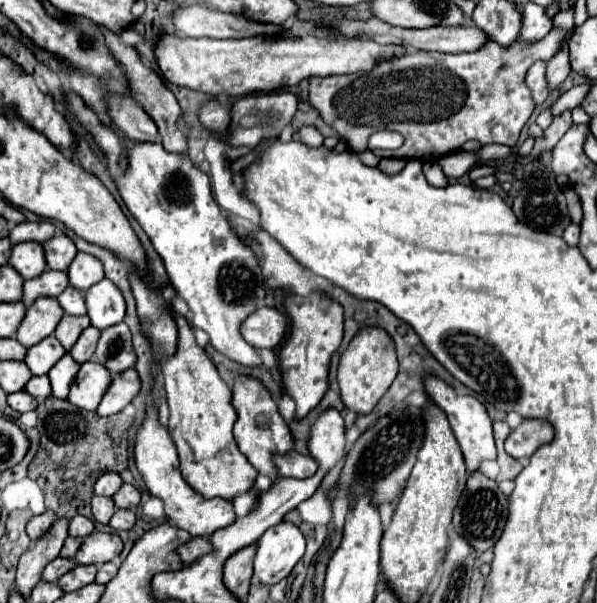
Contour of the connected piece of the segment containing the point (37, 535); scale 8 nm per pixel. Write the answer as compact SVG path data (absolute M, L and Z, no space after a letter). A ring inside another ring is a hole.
M45 511L43 515L37 515L27 523L27 535L31 537L31 541L41 539L55 521L57 521L57 515L53 515L53 511Z

